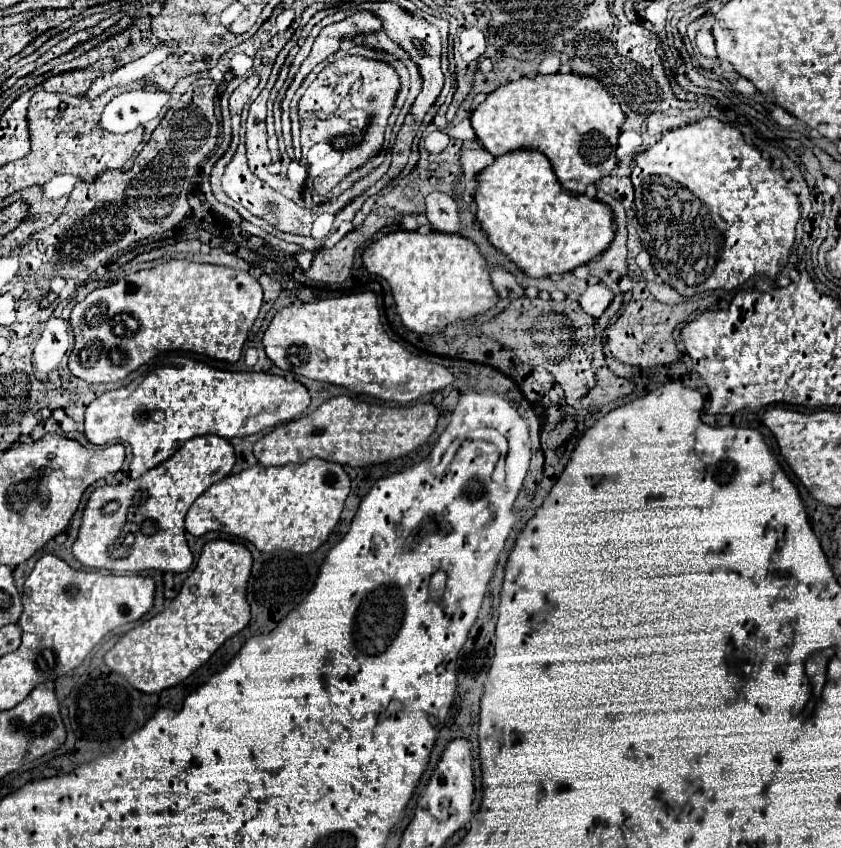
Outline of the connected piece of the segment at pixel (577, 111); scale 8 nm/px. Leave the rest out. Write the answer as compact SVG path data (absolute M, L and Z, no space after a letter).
M575 73L511 81L489 93L471 115L477 139L493 157L513 149L541 151L551 161L561 187L579 195L585 193L589 183L611 175L615 169L615 149L623 121L625 115L617 99L597 79Z

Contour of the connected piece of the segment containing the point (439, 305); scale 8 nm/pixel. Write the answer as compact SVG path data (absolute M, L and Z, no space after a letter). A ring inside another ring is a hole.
M437 231L387 233L363 251L363 265L369 273L381 275L389 283L403 325L421 335L433 335L451 323L481 315L499 301L491 285L487 259L479 247L463 235Z

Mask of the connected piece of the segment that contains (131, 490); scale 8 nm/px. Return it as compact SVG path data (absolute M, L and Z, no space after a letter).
M201 435L187 441L173 457L163 461L163 465L153 467L139 479L95 489L73 543L75 559L85 567L109 571L187 571L193 563L193 555L187 547L183 519L193 501L209 485L227 477L233 465L235 453L227 439L219 435Z

